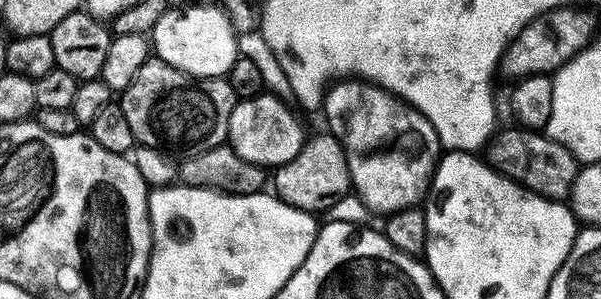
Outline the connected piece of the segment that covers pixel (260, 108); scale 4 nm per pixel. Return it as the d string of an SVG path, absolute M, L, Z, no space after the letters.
M260 94L239 100L229 118L226 143L247 162L278 166L297 158L305 139L299 120L287 109L288 101L274 94Z

